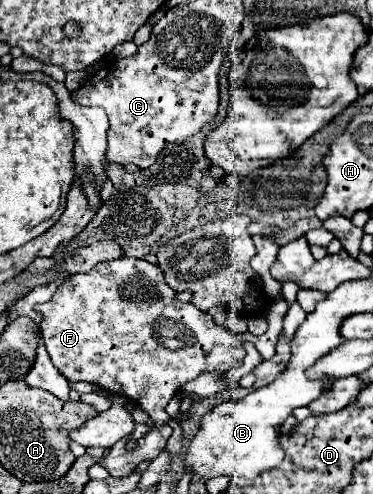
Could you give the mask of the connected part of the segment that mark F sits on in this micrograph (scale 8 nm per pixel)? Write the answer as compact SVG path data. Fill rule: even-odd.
M120 257L102 261L84 275L72 275L54 291L52 299L40 303L36 311L42 313L42 339L50 359L70 383L88 381L124 395L146 411L156 427L170 421L164 407L186 381L196 379L204 371L228 373L238 367L246 355L242 343L228 331L228 327L218 327L210 313L198 311L192 303L178 303L176 293L164 283L162 271L146 259Z

